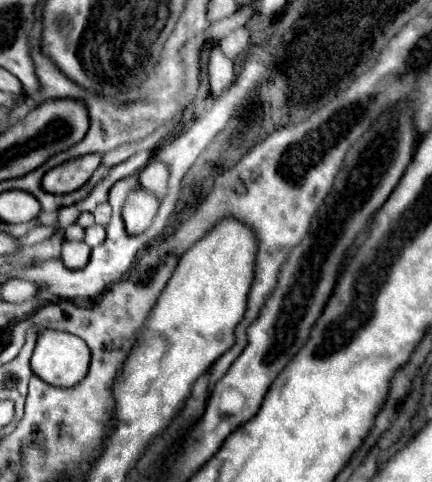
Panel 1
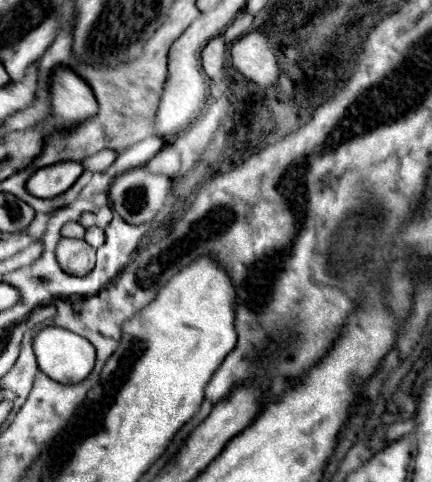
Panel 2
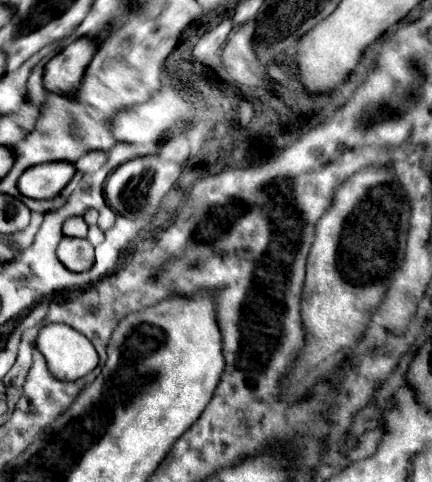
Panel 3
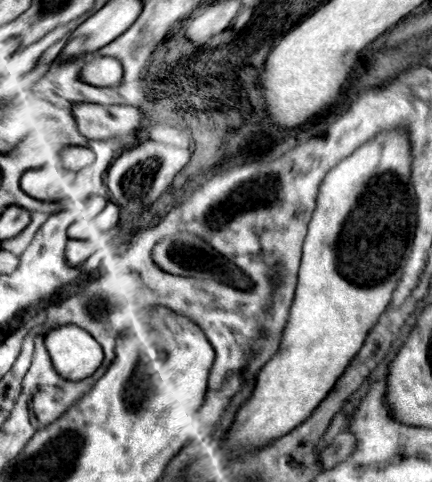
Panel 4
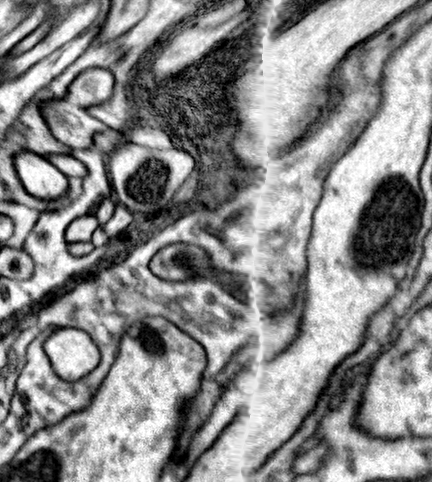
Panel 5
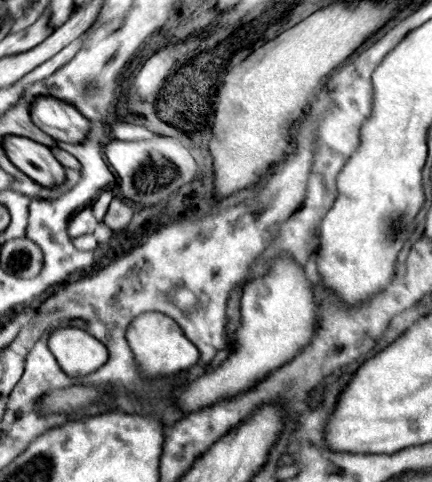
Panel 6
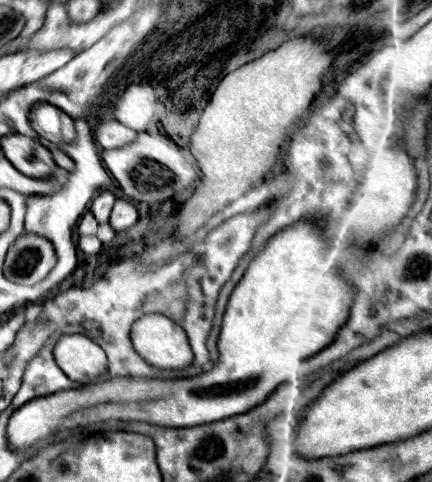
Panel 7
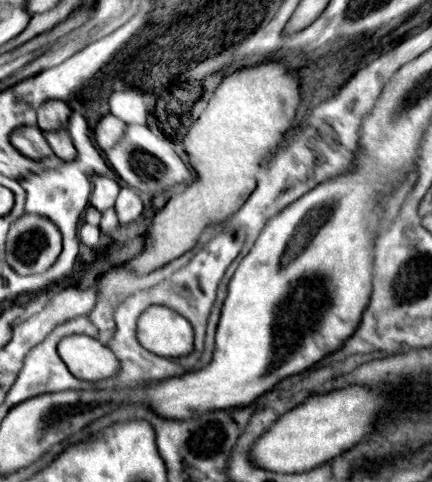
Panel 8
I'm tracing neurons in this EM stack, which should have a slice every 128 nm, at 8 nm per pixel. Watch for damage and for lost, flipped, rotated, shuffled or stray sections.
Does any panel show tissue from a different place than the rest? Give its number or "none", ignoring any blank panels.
none

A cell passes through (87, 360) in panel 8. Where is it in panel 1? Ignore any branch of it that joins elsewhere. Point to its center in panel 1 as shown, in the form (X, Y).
(61, 359)

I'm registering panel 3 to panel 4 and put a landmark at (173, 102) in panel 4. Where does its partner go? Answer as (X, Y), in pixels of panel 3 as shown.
(175, 106)

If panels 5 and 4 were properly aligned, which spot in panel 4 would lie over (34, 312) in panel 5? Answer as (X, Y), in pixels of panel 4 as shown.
(37, 311)

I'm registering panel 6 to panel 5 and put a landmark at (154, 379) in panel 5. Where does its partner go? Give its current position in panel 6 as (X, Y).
(155, 374)

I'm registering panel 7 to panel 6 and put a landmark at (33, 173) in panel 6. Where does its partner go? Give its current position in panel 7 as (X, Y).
(32, 178)

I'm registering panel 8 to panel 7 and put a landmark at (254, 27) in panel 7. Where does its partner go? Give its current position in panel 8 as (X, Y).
(255, 22)

